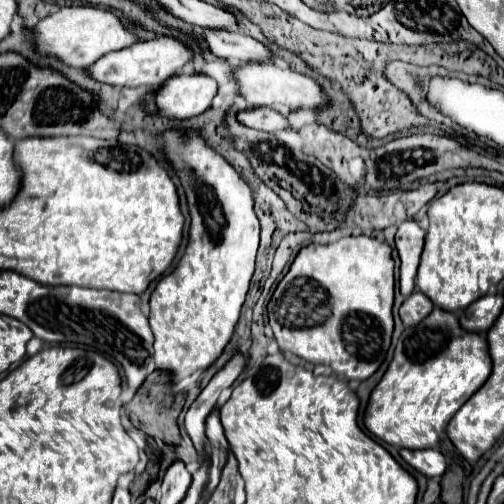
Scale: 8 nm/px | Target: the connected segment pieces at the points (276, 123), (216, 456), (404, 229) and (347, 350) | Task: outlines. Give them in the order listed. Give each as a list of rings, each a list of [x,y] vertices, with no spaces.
[[[256,108],[256,110],[244,110],[238,112],[238,120],[250,128],[264,130],[264,132],[276,132],[276,130],[288,130],[288,120],[270,108]]]
[[[214,410],[206,420],[206,438],[208,438],[208,454],[210,454],[210,480],[208,480],[208,492],[212,492],[218,486],[220,472],[224,468],[226,456],[228,456],[228,440],[224,436],[218,410]]]
[[[406,220],[398,226],[396,232],[396,248],[400,256],[400,292],[402,296],[410,296],[414,290],[416,270],[420,264],[420,254],[424,248],[424,236],[426,232],[414,222]]]
[[[348,236],[328,246],[310,244],[298,252],[288,274],[278,282],[272,294],[272,300],[268,304],[268,318],[276,342],[280,346],[278,352],[284,354],[284,358],[290,364],[306,368],[312,374],[314,374],[312,365],[307,362],[330,366],[336,374],[346,376],[348,379],[338,380],[348,384],[353,380],[370,378],[384,362],[394,330],[392,306],[394,306],[392,248],[374,236]]]

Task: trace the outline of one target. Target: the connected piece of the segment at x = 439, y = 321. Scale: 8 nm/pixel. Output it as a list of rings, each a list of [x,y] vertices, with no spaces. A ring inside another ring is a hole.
[[[434,308],[420,324],[402,332],[394,358],[370,396],[364,424],[374,436],[400,448],[438,448],[450,418],[490,374],[486,336],[462,330],[456,314]]]

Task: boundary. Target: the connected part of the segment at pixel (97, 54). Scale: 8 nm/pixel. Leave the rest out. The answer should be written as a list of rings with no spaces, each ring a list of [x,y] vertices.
[[[62,6],[56,14],[40,20],[34,26],[38,50],[58,56],[70,66],[90,66],[108,52],[128,48],[138,42],[138,36],[122,24],[122,20],[112,12],[96,6]]]

